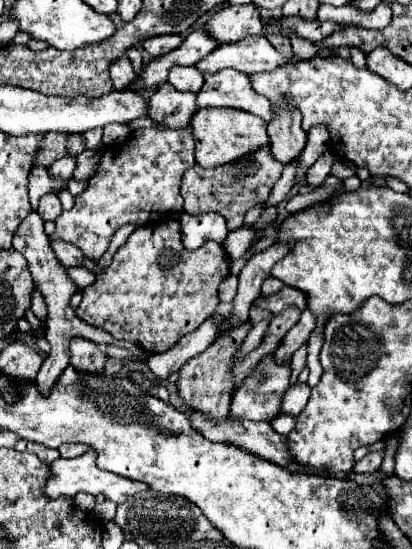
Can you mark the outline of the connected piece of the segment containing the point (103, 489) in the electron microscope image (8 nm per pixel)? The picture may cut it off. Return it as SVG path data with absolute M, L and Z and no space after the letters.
M89 450L87 454L79 456L79 458L71 458L71 460L65 460L65 458L59 458L57 462L51 464L51 472L53 472L53 478L49 478L49 482L45 484L45 494L49 498L57 498L57 496L75 496L77 492L89 492L93 496L97 494L105 494L109 500L121 504L125 502L127 498L131 498L133 494L145 490L147 486L141 484L141 482L135 482L135 480L129 480L129 478L121 478L119 474L113 474L113 472L105 472L101 468L97 468L97 452L95 450Z

